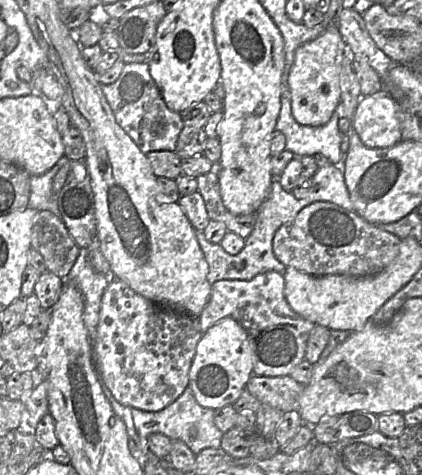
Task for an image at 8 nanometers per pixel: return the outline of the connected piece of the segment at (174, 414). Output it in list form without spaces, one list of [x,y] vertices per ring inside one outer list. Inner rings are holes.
[[[189,386],[172,404],[160,411],[147,412],[131,408],[131,413],[140,439],[147,439],[153,433],[161,433],[172,441],[180,440],[184,442],[195,455],[198,455],[203,449],[217,449],[221,446],[221,439],[224,433],[214,423],[214,410],[199,405]],[[191,426],[197,428],[197,436],[195,438],[189,436]]]

